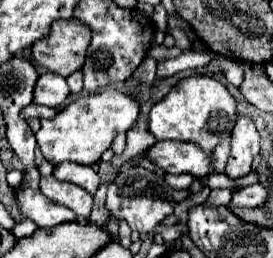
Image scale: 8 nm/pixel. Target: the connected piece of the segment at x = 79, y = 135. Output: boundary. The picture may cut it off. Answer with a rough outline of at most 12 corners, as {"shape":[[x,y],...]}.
{"shape":[[102,90],[42,120],[58,166],[92,166],[138,118],[136,98]]}

